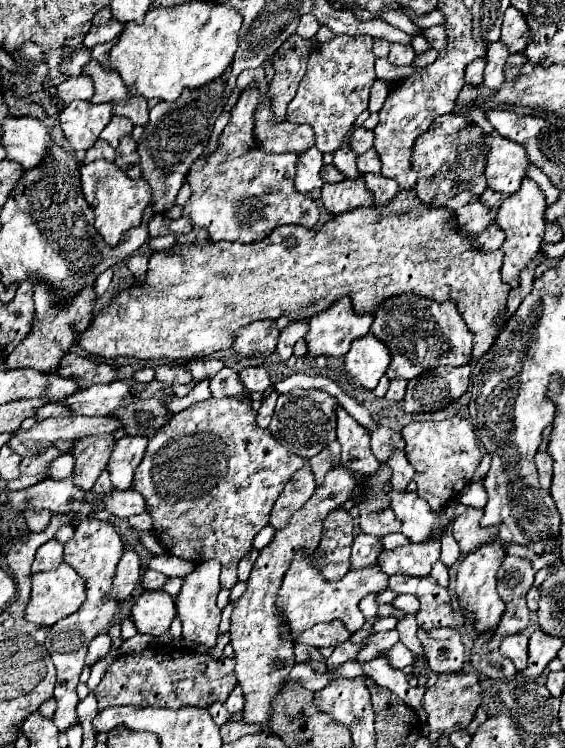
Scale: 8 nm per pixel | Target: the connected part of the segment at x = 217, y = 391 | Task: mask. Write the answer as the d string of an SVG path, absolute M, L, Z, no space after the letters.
M223 368L217 376L211 378L211 392L215 398L229 398L245 394L245 388L243 384L239 384L237 372L233 372L231 368Z

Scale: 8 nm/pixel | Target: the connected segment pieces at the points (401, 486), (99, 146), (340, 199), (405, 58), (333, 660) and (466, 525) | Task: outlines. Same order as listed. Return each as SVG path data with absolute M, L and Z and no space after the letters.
M395 452L391 456L391 460L387 460L387 466L393 470L393 478L391 478L391 486L397 492L407 492L407 484L413 478L413 466L409 464L409 460L405 458L403 452Z
M97 140L95 146L91 146L91 150L87 150L85 164L95 162L95 160L99 160L99 158L105 158L105 160L109 160L109 162L115 160L115 150L113 150L107 142L103 142L103 140Z
M347 178L337 184L323 184L321 202L329 212L343 214L343 212L349 212L355 208L369 206L371 194L367 192L363 178L355 178L355 180Z
M391 44L389 50L389 62L395 66L407 66L411 64L411 60L415 58L415 52L411 48L411 44Z
M349 641L337 645L333 653L326 659L327 668L336 668L346 661L355 660L357 653L362 647L363 643L353 644Z
M467 508L459 518L455 518L453 522L453 536L457 540L457 544L461 546L461 558L469 552L473 552L475 548L479 548L481 544L485 544L485 538L497 538L499 536L499 528L491 526L491 528L481 528L479 520L483 516L483 508Z

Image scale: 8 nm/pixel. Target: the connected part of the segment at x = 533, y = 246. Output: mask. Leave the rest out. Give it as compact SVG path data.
M525 178L521 188L507 196L503 200L503 204L497 210L495 222L499 224L499 228L505 232L505 242L501 246L501 250L505 252L505 260L503 260L503 268L501 268L501 276L503 280L511 286L517 288L519 286L519 272L527 266L527 262L539 252L541 242L543 242L543 234L545 234L545 220L543 220L543 212L545 212L547 204L545 204L545 194L539 188L539 184L531 178Z

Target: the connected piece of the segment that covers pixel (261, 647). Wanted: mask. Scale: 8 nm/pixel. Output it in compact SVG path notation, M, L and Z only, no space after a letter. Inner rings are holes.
M337 464L327 472L323 484L315 490L315 494L305 502L303 508L299 508L289 524L275 532L269 546L265 546L251 570L251 576L247 580L247 592L237 600L233 618L231 618L231 646L235 650L235 674L239 680L239 686L245 694L245 708L243 718L247 724L257 722L267 732L269 724L269 710L271 700L279 694L281 686L285 684L291 668L295 666L295 654L293 654L293 642L287 632L287 626L281 624L279 612L275 608L277 592L281 588L283 576L289 570L293 556L297 552L313 554L321 540L321 528L323 528L323 516L327 512L341 508L343 502L353 498L355 490L355 474L351 474L345 466Z

